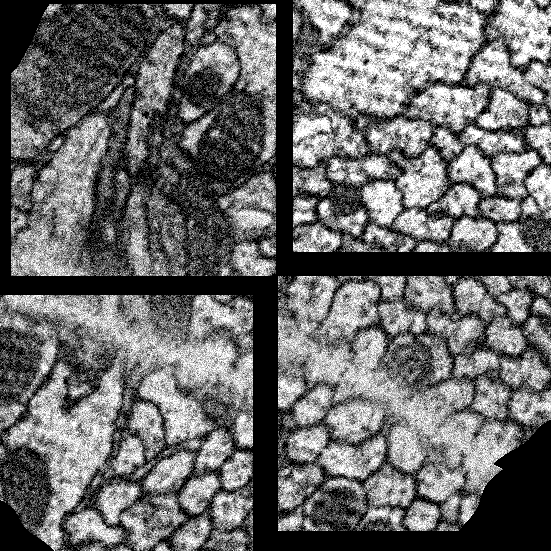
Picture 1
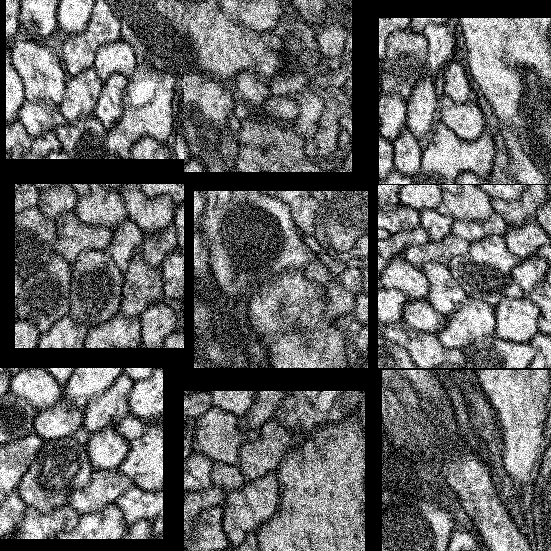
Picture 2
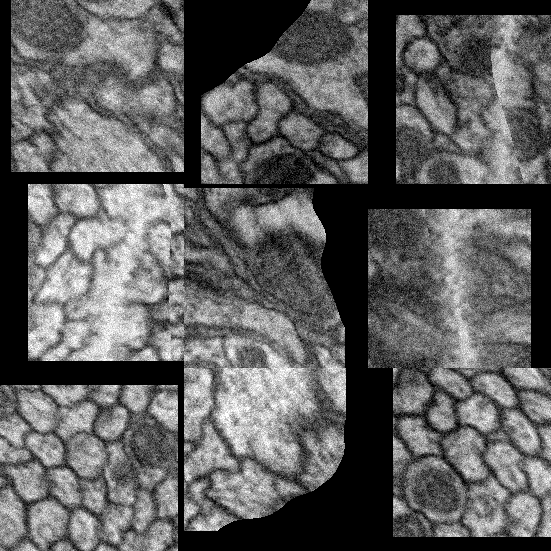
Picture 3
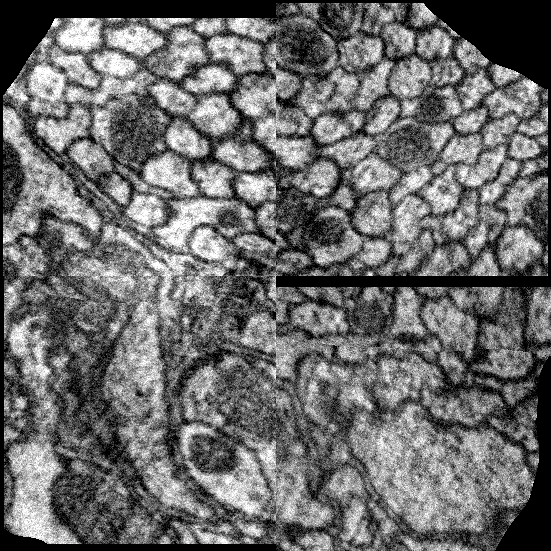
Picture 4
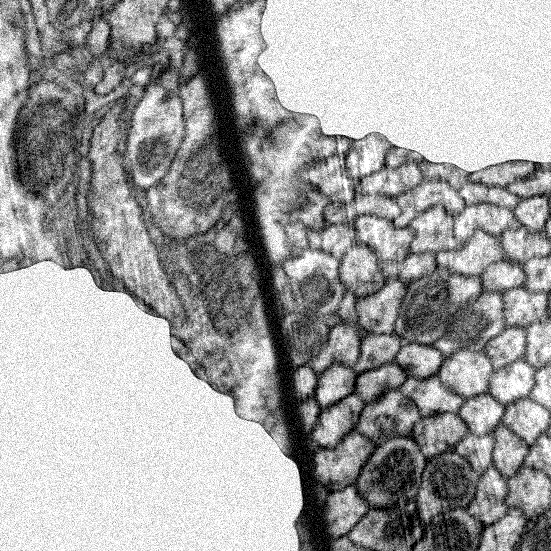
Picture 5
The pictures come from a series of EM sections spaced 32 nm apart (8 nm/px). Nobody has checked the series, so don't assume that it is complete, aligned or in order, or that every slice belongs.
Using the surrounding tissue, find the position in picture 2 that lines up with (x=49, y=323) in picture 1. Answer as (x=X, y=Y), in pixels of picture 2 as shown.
(x=245, y=299)

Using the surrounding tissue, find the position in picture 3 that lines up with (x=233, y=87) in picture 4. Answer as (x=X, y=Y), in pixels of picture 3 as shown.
(x=454, y=430)

